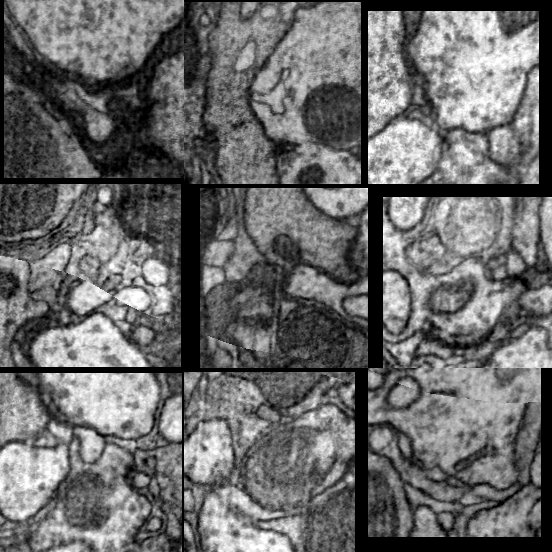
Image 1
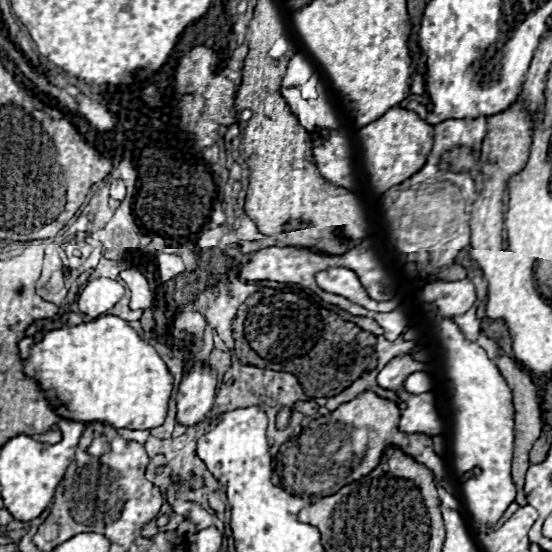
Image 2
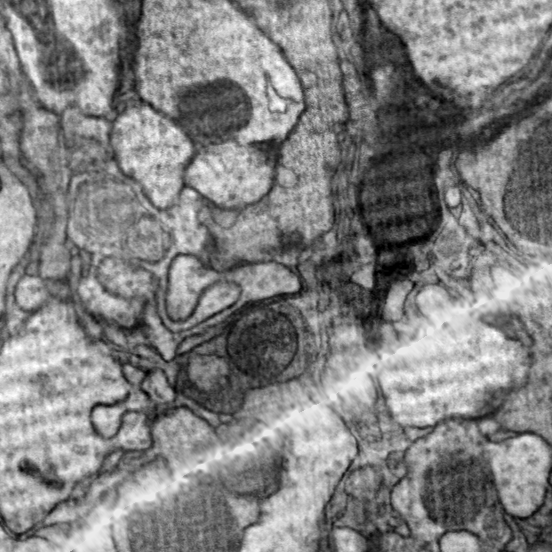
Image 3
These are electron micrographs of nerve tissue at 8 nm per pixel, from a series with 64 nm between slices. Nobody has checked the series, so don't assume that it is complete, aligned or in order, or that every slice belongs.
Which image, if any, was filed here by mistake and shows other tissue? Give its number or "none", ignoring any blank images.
none

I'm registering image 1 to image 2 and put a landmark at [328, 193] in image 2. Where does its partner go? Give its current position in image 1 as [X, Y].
[310, 211]

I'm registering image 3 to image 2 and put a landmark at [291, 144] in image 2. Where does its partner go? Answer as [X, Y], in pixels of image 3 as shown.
[294, 157]

